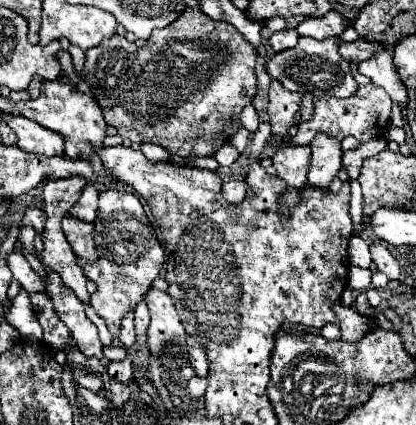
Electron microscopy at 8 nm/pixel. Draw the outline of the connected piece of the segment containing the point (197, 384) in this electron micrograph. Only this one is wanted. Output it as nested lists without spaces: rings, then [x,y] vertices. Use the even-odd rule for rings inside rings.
[[[190,378],[186,384],[186,392],[190,396],[190,400],[200,400],[204,396],[206,390],[206,378]]]

